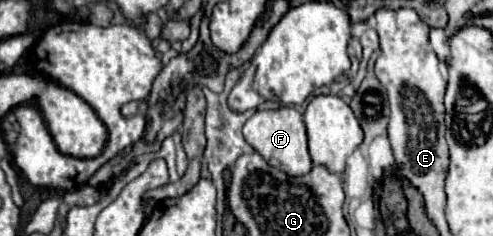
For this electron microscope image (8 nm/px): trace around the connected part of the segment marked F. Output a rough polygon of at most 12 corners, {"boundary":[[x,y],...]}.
{"boundary":[[255,111],[243,137],[291,177],[313,167],[303,115]]}

